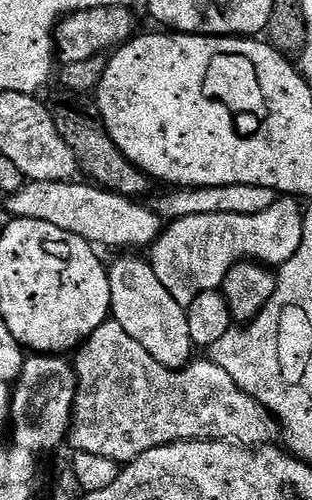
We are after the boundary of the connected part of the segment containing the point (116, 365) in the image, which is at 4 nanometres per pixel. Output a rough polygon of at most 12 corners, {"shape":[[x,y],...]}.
{"shape":[[112,319],[78,346],[71,450],[266,447],[278,422],[209,359],[164,367]]}

